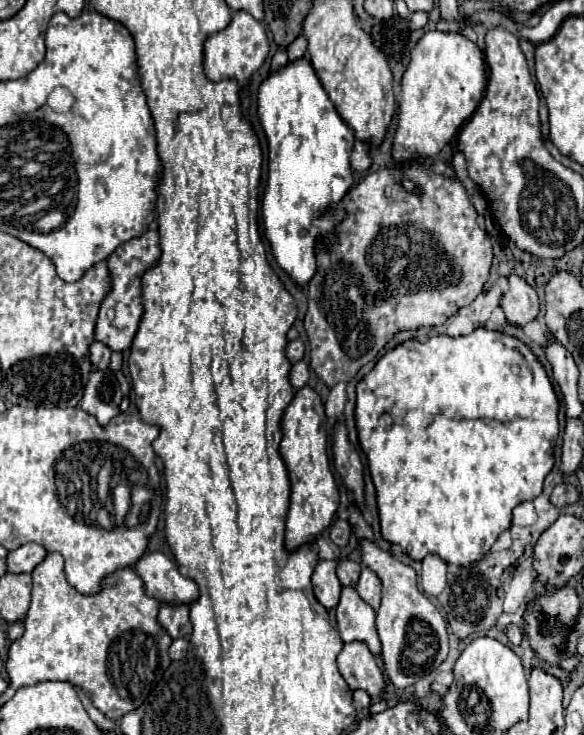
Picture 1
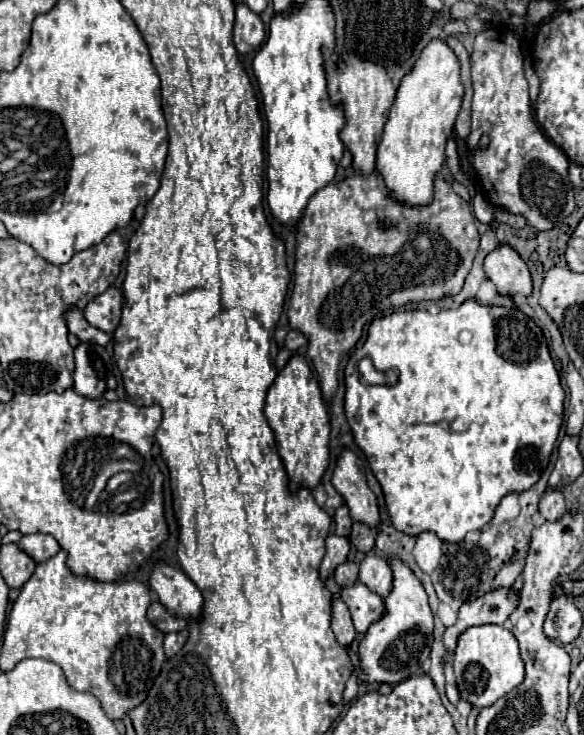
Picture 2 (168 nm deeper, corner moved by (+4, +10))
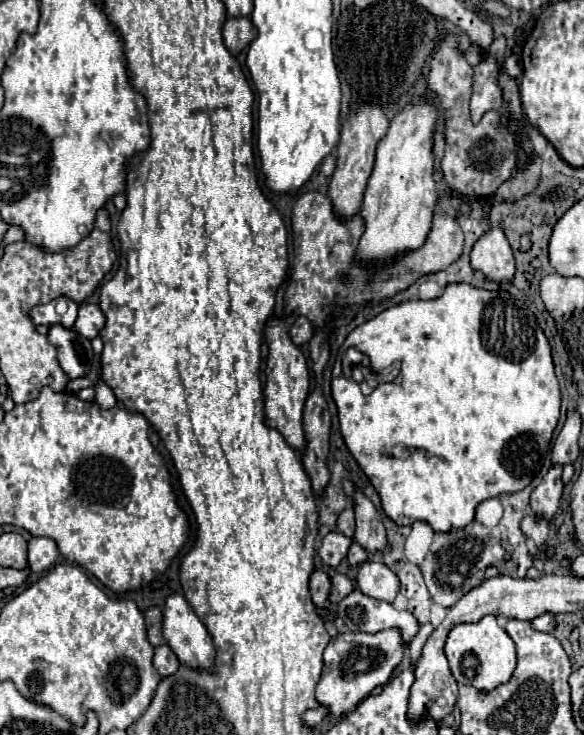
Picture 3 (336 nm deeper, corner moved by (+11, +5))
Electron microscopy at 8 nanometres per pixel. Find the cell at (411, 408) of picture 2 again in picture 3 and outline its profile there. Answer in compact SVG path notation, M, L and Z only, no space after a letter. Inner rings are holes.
M448 283L438 299L430 299L430 301L414 299L414 301L404 301L384 309L374 319L358 325L346 337L344 347L356 347L362 353L366 353L370 357L370 365L374 371L382 371L384 367L388 367L388 363L394 363L394 361L400 361L402 365L402 381L398 385L378 385L366 397L362 395L360 389L356 389L356 383L350 383L350 379L344 379L340 373L332 377L334 401L338 407L340 431L346 441L346 447L352 453L352 457L358 461L362 471L368 475L372 485L376 487L382 499L382 509L398 525L412 525L414 521L426 521L432 525L434 531L450 531L450 527L466 527L472 521L478 503L490 497L498 497L502 493L516 493L524 489L540 471L542 457L550 445L552 433L560 419L560 385L554 375L550 343L540 323L536 321L534 313L508 291L502 291L502 289L488 291L488 289L474 287L470 283Z

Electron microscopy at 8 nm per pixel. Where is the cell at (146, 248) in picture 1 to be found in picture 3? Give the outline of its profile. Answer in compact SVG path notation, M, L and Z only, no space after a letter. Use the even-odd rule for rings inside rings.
M84 303L78 309L78 319L74 323L74 331L86 339L94 339L102 331L104 323L106 323L106 317L100 311L100 307L94 303Z

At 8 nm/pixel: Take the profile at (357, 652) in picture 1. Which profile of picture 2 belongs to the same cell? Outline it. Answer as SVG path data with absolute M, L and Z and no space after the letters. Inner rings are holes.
M339 594L333 596L333 618L331 618L331 628L335 632L335 638L341 648L349 648L357 636L349 610L347 606L339 600Z

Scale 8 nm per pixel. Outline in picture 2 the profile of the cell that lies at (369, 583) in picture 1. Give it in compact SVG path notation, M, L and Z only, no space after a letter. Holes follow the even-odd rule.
M373 552L367 554L359 566L359 582L365 584L371 592L379 596L387 596L393 584L393 576L387 560Z

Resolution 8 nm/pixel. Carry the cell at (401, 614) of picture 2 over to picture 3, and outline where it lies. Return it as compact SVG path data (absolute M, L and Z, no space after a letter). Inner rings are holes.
M388 629L384 633L368 635L368 633L338 633L330 639L328 647L324 649L324 667L320 681L316 685L316 701L324 705L330 715L340 717L370 695L370 691L378 685L384 685L390 677L396 665L400 665L402 657L406 653L406 647L400 641L400 633L396 629Z

